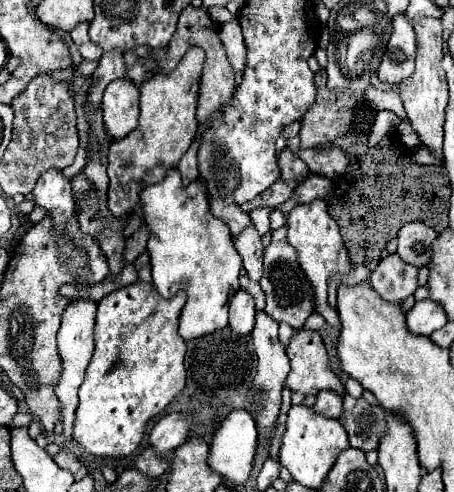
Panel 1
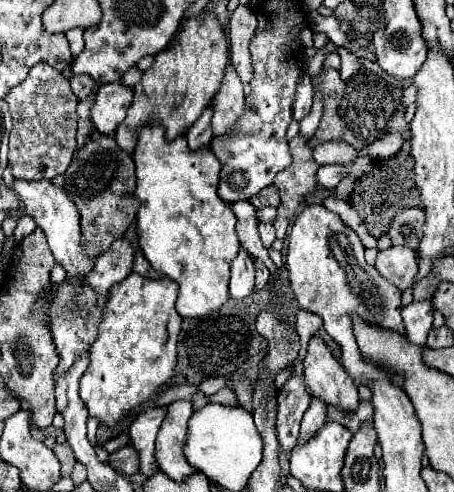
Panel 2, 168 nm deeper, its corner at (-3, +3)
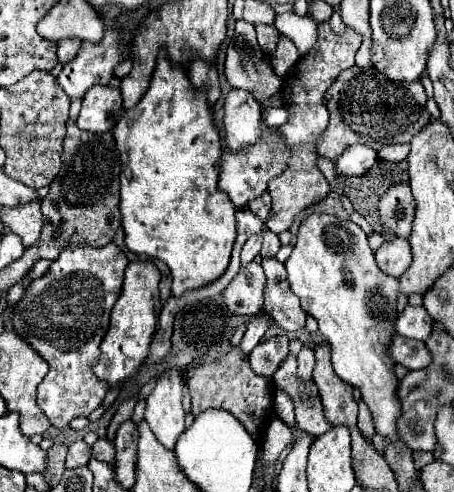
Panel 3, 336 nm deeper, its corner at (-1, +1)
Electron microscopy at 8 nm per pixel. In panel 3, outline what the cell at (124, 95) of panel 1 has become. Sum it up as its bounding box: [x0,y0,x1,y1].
[76,87,122,133]

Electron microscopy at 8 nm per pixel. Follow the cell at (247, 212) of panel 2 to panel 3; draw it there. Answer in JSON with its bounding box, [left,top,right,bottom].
[262,259,306,333]

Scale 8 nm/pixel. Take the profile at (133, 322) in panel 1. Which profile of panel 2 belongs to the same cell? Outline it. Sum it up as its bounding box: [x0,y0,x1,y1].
[80,273,182,429]

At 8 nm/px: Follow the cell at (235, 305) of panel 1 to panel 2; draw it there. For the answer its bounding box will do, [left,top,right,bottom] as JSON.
[230,249,254,303]

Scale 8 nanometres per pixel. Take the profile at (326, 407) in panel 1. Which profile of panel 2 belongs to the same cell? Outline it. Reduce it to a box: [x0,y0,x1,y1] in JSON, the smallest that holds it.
[298,397,326,443]

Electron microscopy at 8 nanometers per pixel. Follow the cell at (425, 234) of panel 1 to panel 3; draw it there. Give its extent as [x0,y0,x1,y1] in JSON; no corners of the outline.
[378,183,414,239]

